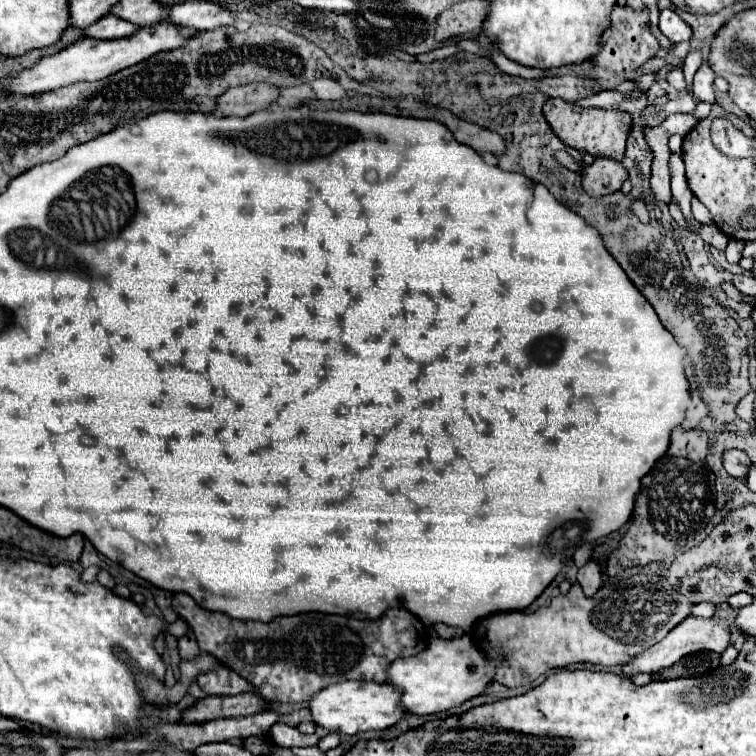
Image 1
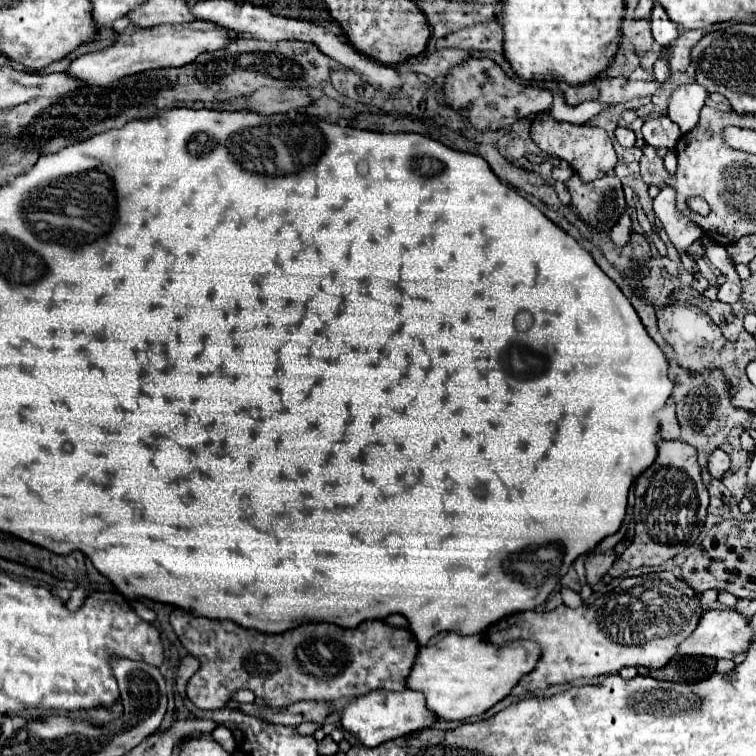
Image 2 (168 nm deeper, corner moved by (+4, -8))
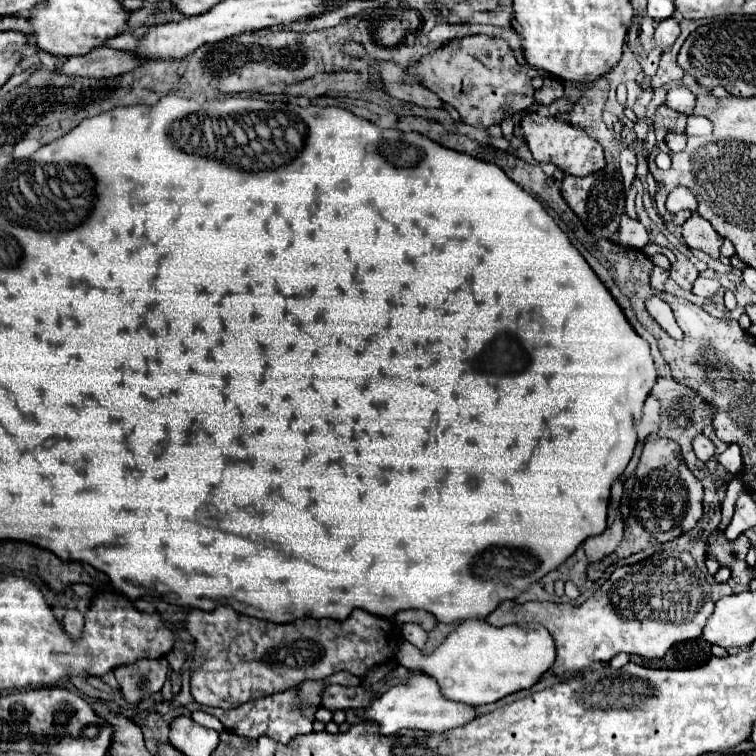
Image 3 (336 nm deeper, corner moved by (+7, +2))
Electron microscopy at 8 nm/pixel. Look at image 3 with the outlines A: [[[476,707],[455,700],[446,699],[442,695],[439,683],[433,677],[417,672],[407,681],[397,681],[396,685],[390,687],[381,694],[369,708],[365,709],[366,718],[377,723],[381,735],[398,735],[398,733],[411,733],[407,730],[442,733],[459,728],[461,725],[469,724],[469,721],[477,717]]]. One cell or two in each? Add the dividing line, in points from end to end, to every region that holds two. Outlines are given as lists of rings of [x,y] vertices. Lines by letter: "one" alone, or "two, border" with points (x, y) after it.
A: one

